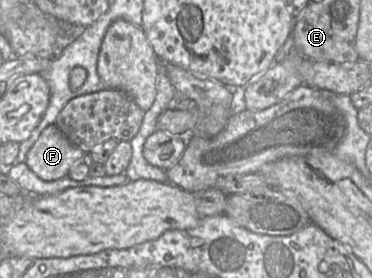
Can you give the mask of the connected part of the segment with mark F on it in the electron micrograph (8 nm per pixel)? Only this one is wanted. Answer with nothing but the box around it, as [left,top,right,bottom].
[27,124,85,181]

